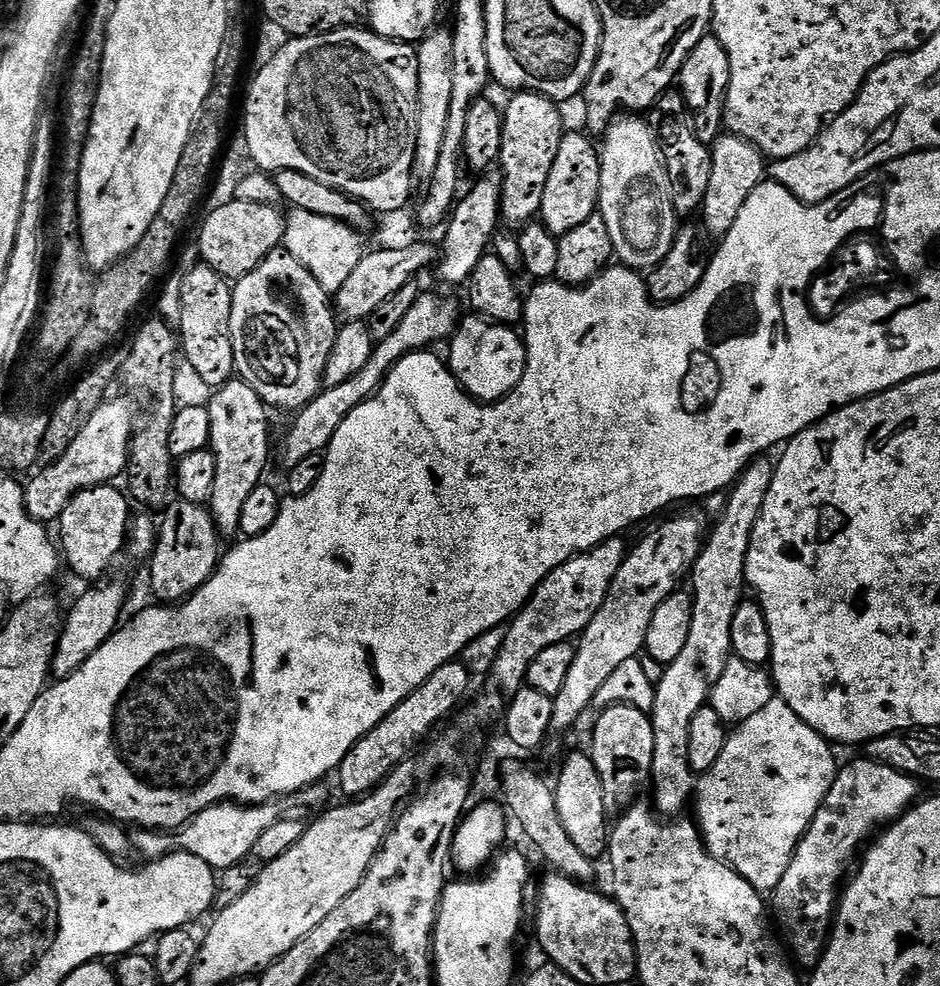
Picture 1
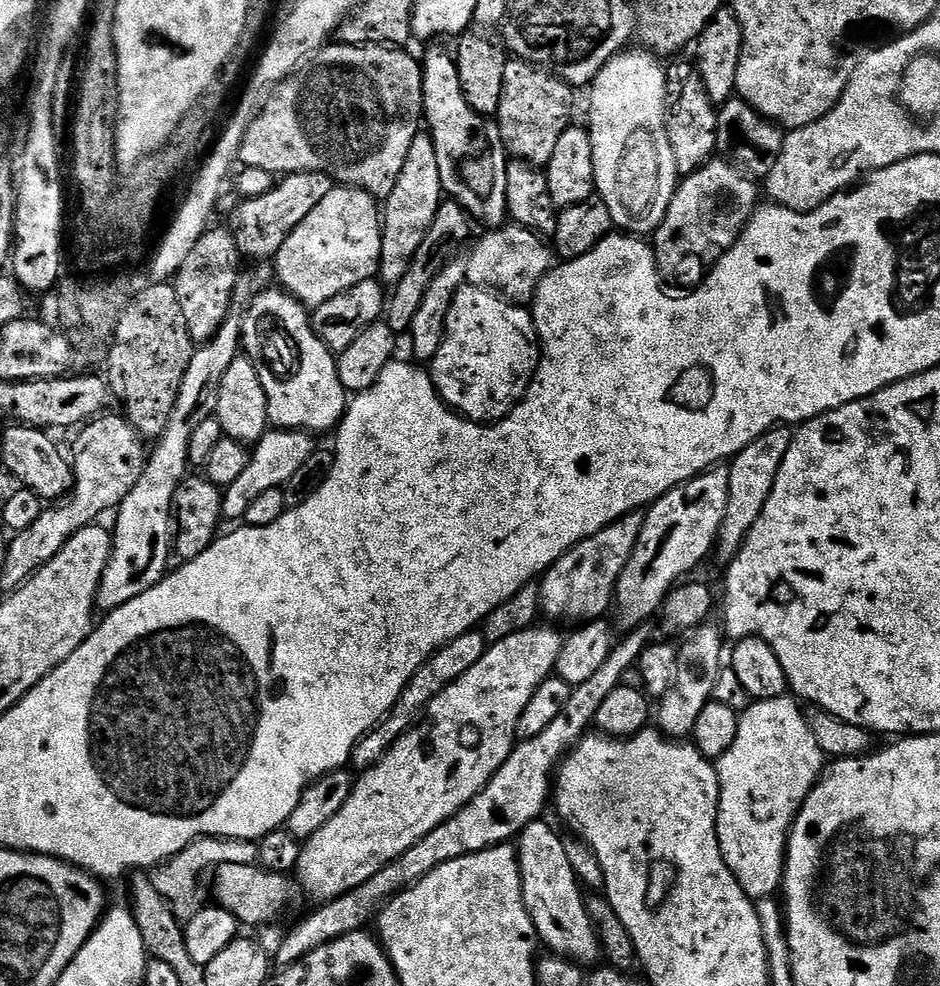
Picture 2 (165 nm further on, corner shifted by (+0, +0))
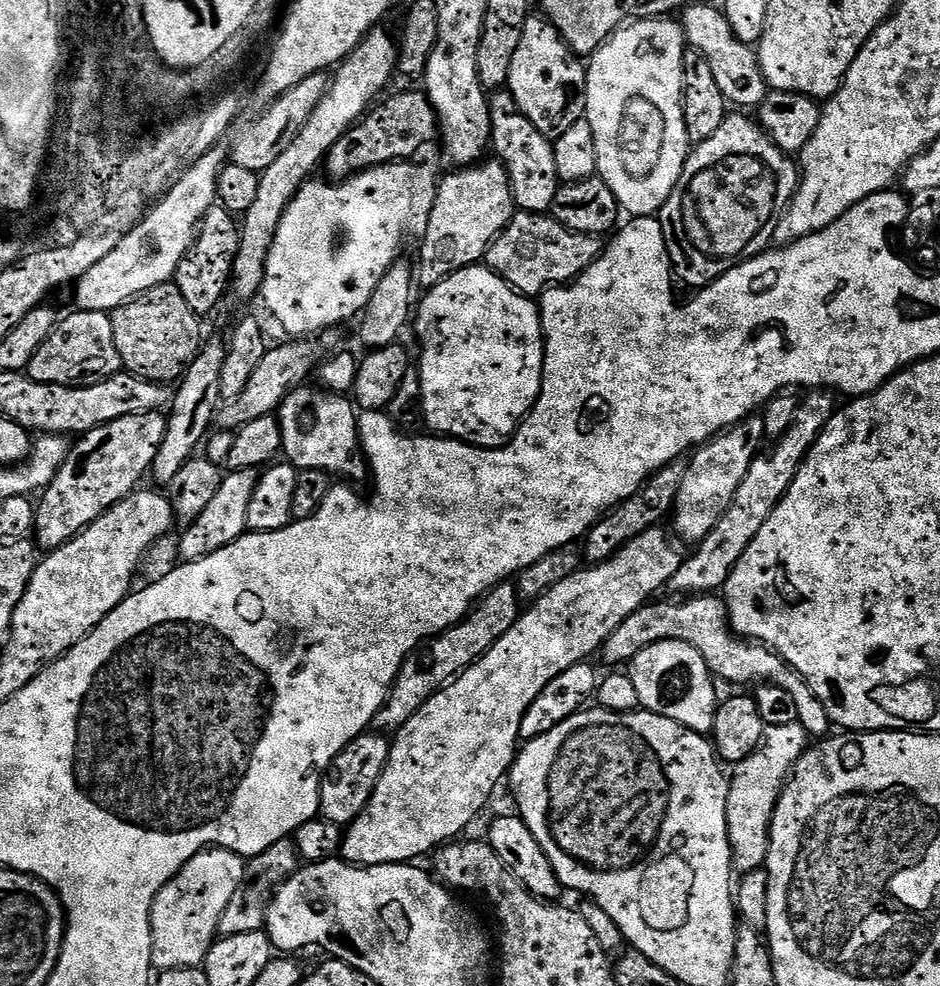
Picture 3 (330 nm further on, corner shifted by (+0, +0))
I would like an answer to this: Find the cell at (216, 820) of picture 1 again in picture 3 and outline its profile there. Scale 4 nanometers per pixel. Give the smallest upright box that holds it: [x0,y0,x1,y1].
[152,847,247,968]

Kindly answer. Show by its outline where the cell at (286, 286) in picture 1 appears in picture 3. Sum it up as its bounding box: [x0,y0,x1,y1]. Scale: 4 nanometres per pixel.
[278,387,370,482]

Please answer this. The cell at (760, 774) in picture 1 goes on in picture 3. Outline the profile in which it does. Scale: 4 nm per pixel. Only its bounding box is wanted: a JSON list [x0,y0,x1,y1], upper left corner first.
[728,724,810,874]

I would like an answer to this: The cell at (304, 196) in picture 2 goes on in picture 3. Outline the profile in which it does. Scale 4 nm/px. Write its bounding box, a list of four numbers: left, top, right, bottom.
[326,91,437,181]

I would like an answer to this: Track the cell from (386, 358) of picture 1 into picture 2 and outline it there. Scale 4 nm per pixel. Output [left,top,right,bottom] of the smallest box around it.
[223,430,314,521]

